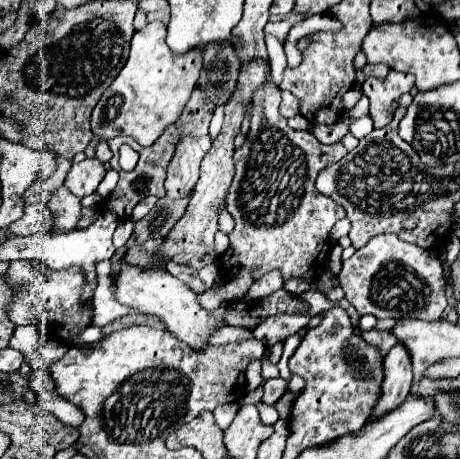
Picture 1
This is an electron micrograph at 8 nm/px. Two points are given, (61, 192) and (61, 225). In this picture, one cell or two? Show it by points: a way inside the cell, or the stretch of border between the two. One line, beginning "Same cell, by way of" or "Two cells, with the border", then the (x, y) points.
Same cell, by way of (68, 216)

